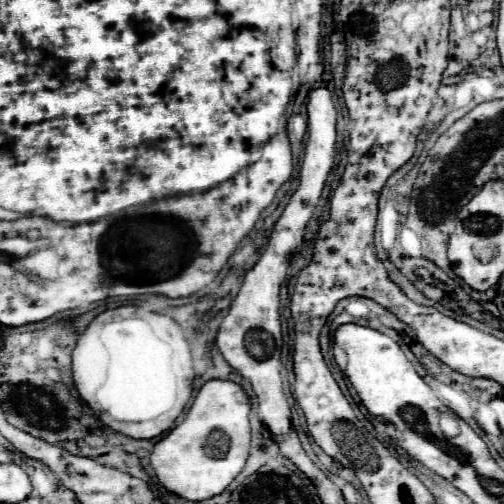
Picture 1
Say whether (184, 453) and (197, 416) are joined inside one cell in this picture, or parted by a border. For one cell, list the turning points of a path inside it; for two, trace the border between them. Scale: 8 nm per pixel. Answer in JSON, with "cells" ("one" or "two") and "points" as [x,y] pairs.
{"cells":"one","points":[[195,439]]}

